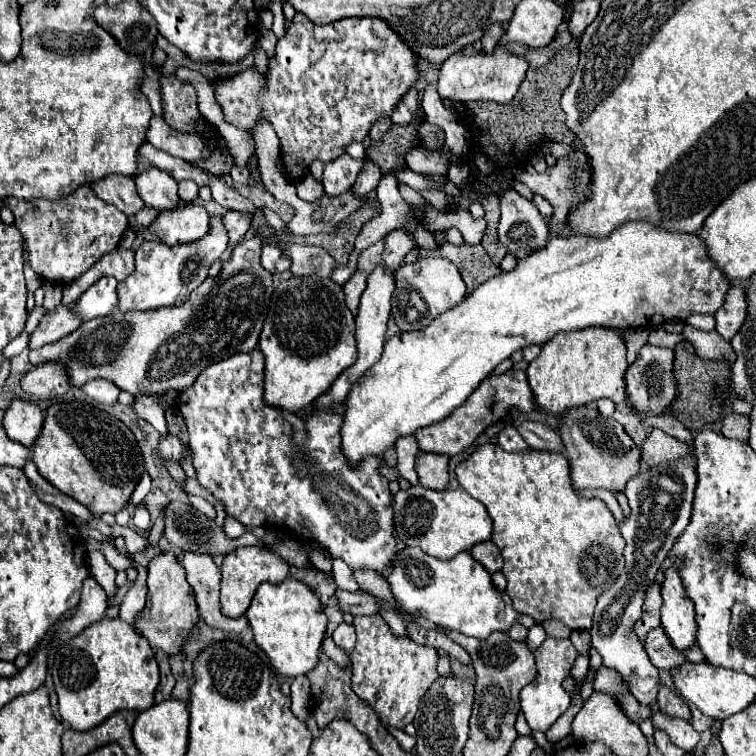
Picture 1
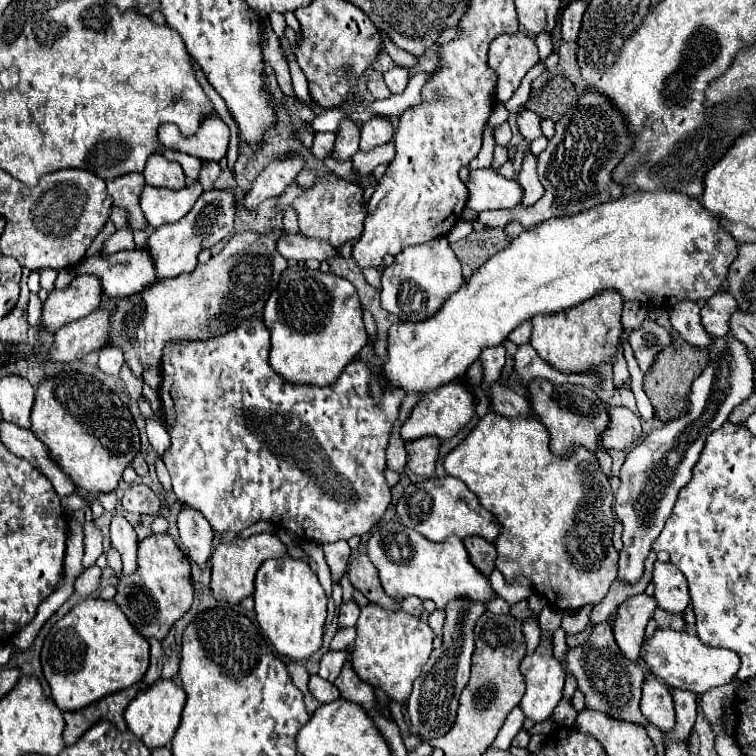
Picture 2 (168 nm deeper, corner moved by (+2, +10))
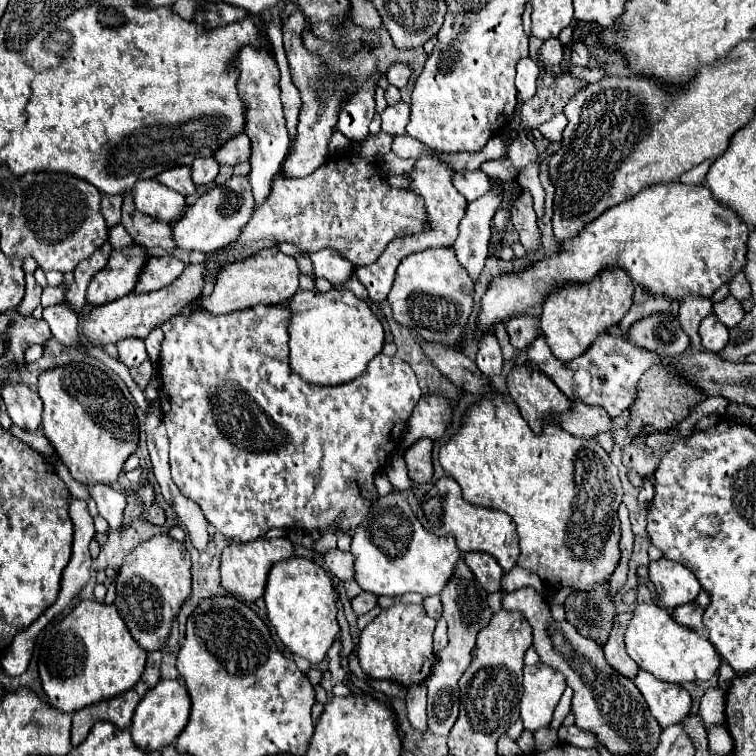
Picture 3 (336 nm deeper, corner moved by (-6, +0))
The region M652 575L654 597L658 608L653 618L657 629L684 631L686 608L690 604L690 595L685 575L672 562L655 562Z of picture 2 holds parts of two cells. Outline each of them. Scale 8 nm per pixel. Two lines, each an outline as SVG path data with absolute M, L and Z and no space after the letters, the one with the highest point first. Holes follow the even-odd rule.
M670 561L655 562L652 573L652 582L655 585L654 597L658 602L658 607L676 616L683 616L690 604L685 575Z
M658 607L656 612L654 612L653 618L657 622L657 629L668 628L675 631L684 631L685 619L683 616L676 616L676 614L665 612L665 610Z

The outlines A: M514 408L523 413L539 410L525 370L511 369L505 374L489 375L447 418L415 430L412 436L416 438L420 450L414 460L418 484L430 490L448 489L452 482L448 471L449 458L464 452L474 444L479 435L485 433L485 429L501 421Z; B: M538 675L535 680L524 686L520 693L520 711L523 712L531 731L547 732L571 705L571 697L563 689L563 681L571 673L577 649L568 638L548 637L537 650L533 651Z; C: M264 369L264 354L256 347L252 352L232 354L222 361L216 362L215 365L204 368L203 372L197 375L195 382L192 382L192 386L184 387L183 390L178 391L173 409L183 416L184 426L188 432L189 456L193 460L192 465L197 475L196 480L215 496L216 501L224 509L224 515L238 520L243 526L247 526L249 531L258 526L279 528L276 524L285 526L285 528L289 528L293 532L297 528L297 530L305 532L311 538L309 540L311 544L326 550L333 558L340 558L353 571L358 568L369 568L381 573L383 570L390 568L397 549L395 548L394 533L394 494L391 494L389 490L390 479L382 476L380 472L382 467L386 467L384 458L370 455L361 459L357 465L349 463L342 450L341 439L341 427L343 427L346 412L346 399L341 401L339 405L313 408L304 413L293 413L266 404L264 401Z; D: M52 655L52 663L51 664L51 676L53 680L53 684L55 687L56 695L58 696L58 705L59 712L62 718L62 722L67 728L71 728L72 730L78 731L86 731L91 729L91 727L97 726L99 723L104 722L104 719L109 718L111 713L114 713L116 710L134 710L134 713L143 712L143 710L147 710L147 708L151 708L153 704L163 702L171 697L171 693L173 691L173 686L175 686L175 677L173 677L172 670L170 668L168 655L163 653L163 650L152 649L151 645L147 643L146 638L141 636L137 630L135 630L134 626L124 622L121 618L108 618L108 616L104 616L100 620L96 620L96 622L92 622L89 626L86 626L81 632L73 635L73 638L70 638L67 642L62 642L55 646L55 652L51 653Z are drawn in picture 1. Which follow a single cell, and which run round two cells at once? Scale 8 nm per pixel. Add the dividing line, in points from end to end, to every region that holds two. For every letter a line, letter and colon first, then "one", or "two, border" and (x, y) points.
A: two, border (420, 451), (443, 453), (449, 457)
B: one
C: one
D: two, border (154, 649), (153, 654), (159, 673), (158, 684), (153, 696), (156, 702)

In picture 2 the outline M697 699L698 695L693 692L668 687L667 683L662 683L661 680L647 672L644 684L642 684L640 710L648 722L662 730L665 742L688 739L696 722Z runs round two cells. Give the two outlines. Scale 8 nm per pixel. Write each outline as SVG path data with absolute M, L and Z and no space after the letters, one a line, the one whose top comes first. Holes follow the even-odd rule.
M646 673L642 684L642 698L640 710L647 721L661 729L663 733L669 733L675 729L676 713L673 700L667 683Z
M669 687L669 692L676 713L676 725L671 732L664 733L664 741L688 739L696 722L698 695L672 687Z

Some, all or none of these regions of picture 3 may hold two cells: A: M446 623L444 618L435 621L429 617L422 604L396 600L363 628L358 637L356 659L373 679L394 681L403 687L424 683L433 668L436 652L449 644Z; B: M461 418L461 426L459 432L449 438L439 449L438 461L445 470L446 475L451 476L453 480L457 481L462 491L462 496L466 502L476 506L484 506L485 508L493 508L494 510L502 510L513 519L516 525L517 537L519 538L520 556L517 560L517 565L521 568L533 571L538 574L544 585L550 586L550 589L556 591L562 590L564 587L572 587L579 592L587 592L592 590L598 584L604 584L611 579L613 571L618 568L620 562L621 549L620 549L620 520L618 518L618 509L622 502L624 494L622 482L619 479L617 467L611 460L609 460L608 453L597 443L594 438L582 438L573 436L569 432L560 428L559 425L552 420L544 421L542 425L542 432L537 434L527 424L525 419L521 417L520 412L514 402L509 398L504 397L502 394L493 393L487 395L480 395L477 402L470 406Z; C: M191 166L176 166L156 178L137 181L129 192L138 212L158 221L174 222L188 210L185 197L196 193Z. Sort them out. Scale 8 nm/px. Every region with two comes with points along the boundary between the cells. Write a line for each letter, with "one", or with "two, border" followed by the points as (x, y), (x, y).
A: two, border (437, 620), (432, 631), (432, 649), (435, 652)
B: one
C: two, border (155, 179), (170, 188), (185, 196)

